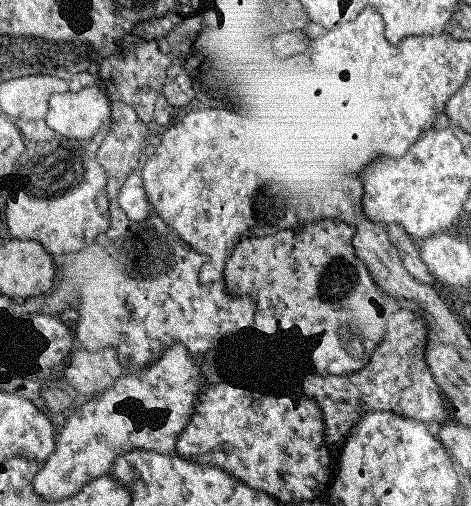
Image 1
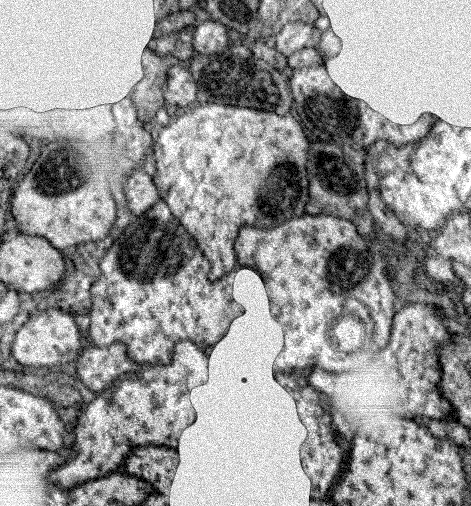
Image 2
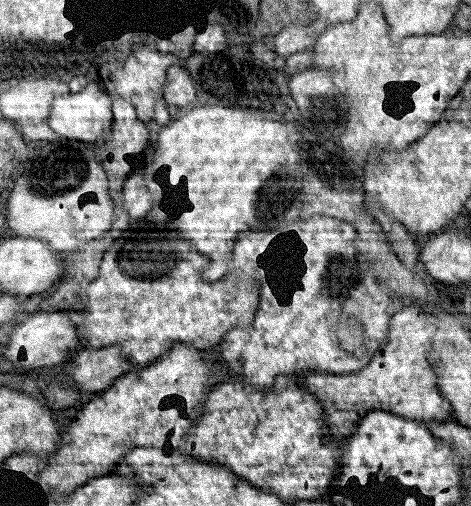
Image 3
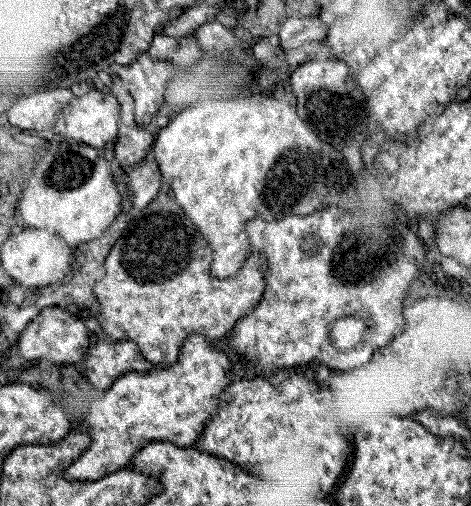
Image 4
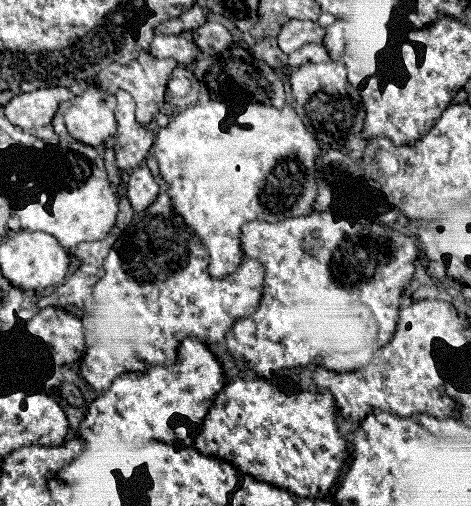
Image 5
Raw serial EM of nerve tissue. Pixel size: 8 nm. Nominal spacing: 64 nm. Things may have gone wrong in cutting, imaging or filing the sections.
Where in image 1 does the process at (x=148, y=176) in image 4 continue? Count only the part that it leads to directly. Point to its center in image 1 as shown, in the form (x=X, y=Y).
(x=132, y=198)

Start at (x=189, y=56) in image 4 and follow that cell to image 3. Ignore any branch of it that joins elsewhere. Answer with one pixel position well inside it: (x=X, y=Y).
(x=180, y=42)

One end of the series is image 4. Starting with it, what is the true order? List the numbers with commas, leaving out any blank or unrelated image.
4, 5, 2, 3, 1

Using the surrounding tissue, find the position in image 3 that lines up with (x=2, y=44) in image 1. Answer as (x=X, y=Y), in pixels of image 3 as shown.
(x=2, y=44)

